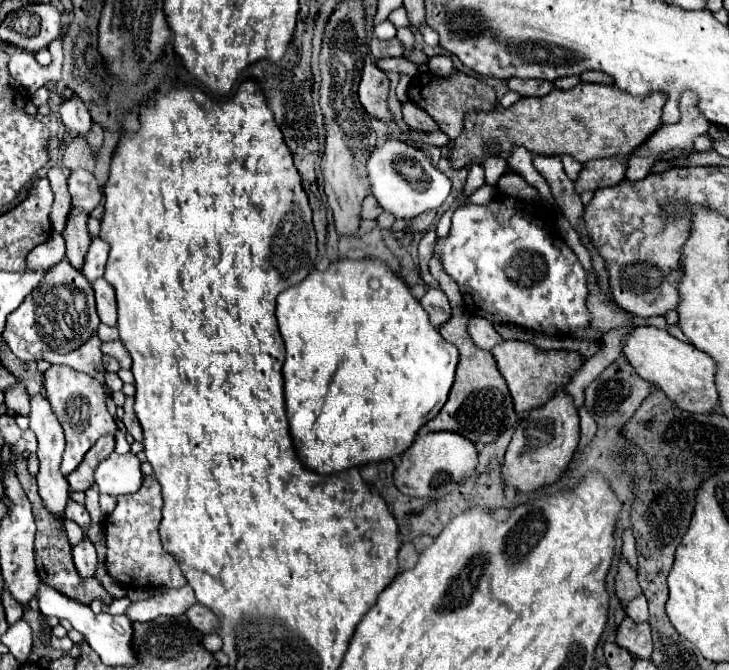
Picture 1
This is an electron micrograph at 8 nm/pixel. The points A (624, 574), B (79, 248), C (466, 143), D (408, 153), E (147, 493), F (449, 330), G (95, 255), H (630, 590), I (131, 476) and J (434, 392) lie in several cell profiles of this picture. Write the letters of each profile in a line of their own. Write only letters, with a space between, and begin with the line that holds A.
A H
B
C
D
E
F
G
I
J

